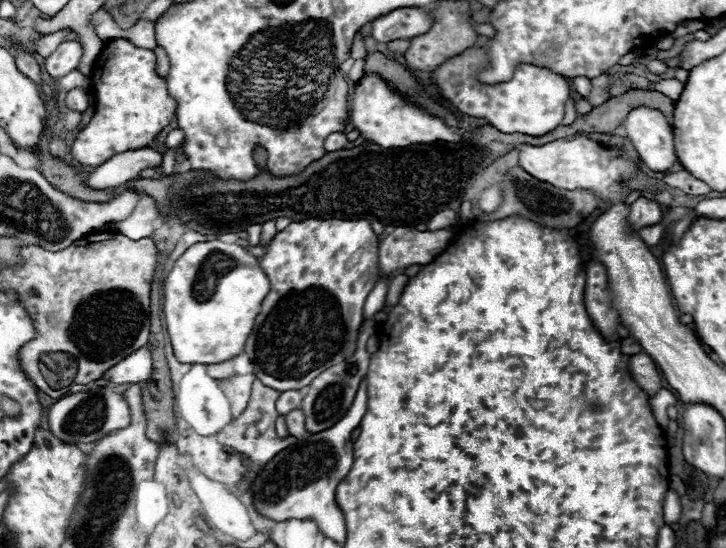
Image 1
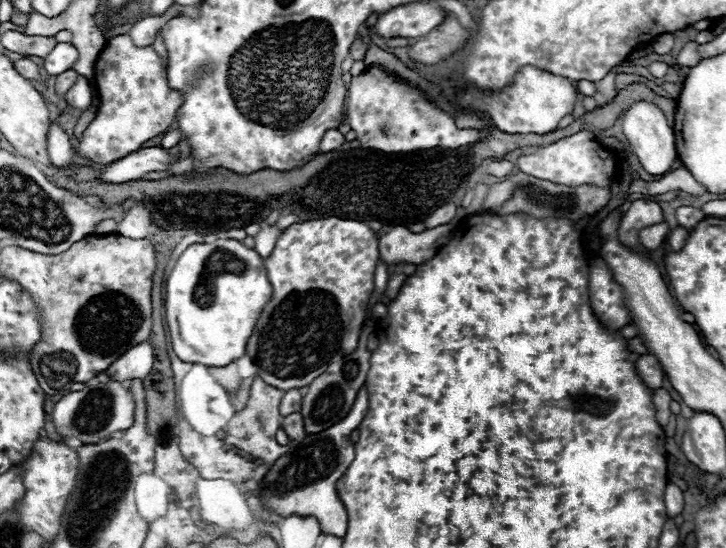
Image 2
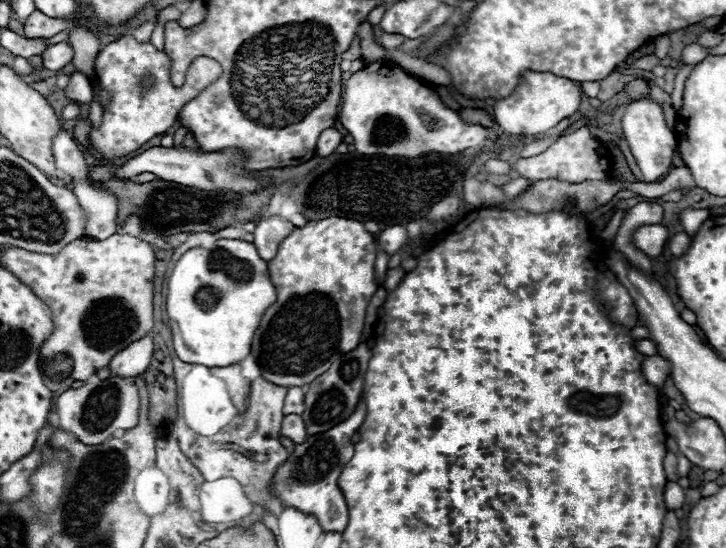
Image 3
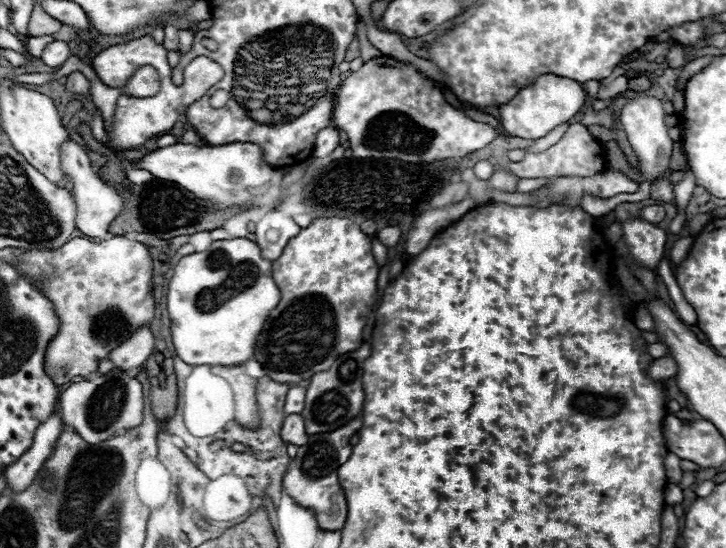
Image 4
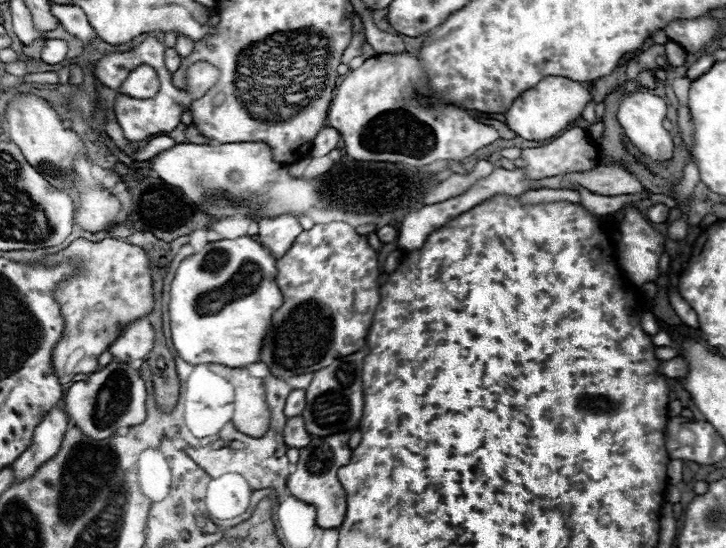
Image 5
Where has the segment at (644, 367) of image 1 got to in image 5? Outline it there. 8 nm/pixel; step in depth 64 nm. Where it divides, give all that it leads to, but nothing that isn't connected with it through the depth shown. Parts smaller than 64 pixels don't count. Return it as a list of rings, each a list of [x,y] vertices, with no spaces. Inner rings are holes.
[[[672,358],[672,360],[664,360],[662,362],[662,374],[666,374],[666,378],[682,378],[688,372],[688,364],[682,358]]]

